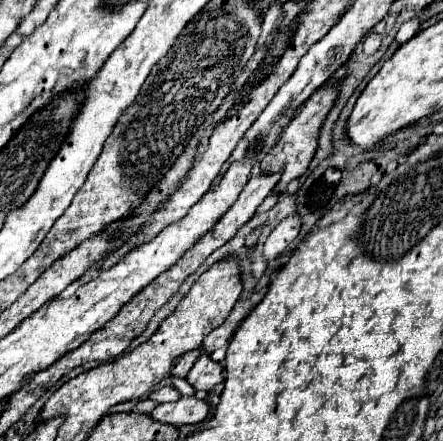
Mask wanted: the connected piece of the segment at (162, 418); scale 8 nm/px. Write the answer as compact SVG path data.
M181 397L173 403L161 403L151 413L153 419L159 423L169 425L187 425L187 423L201 423L209 413L209 405L197 397Z

